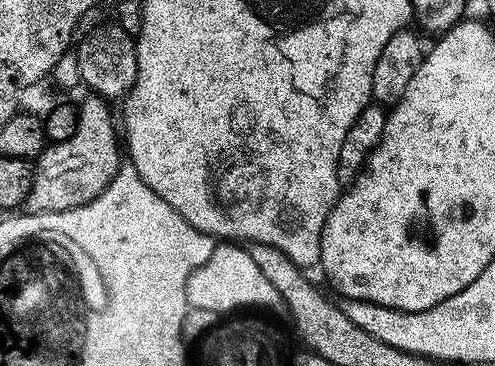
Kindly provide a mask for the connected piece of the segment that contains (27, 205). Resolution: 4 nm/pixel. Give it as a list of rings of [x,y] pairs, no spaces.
[[[94,93],[87,97],[84,103],[78,104],[79,120],[73,137],[69,137],[69,141],[51,143],[39,155],[35,163],[33,189],[29,189],[29,197],[22,206],[26,214],[40,215],[77,209],[93,201],[114,181],[121,160],[121,139],[117,134],[117,123],[111,120],[108,100]]]

